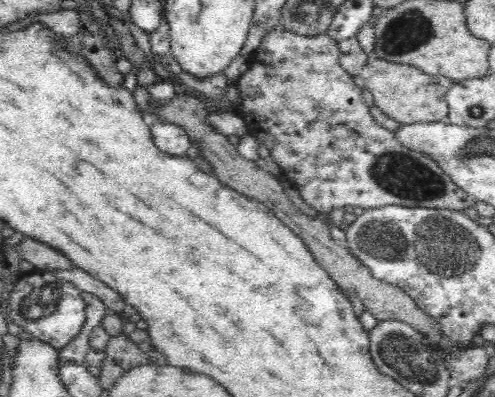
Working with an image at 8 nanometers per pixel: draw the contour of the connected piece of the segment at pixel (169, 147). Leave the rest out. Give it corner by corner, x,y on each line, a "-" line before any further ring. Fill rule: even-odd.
151,120
150,127
153,141
162,152
172,156
187,156
191,140
184,128
172,123
157,123
156,120

